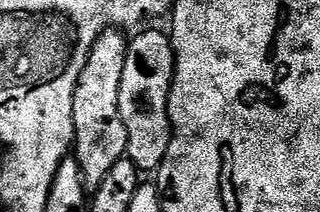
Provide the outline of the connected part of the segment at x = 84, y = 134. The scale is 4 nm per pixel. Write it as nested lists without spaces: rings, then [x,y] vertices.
[[[110,27],[103,35],[97,37],[95,47],[87,59],[87,67],[83,67],[83,75],[79,75],[79,83],[75,87],[75,103],[73,104],[73,131],[75,134],[75,156],[85,177],[85,184],[96,187],[107,179],[107,173],[115,163],[119,163],[128,154],[127,127],[123,127],[123,119],[119,115],[119,83],[123,79],[123,63],[127,59],[129,41],[120,28]]]

